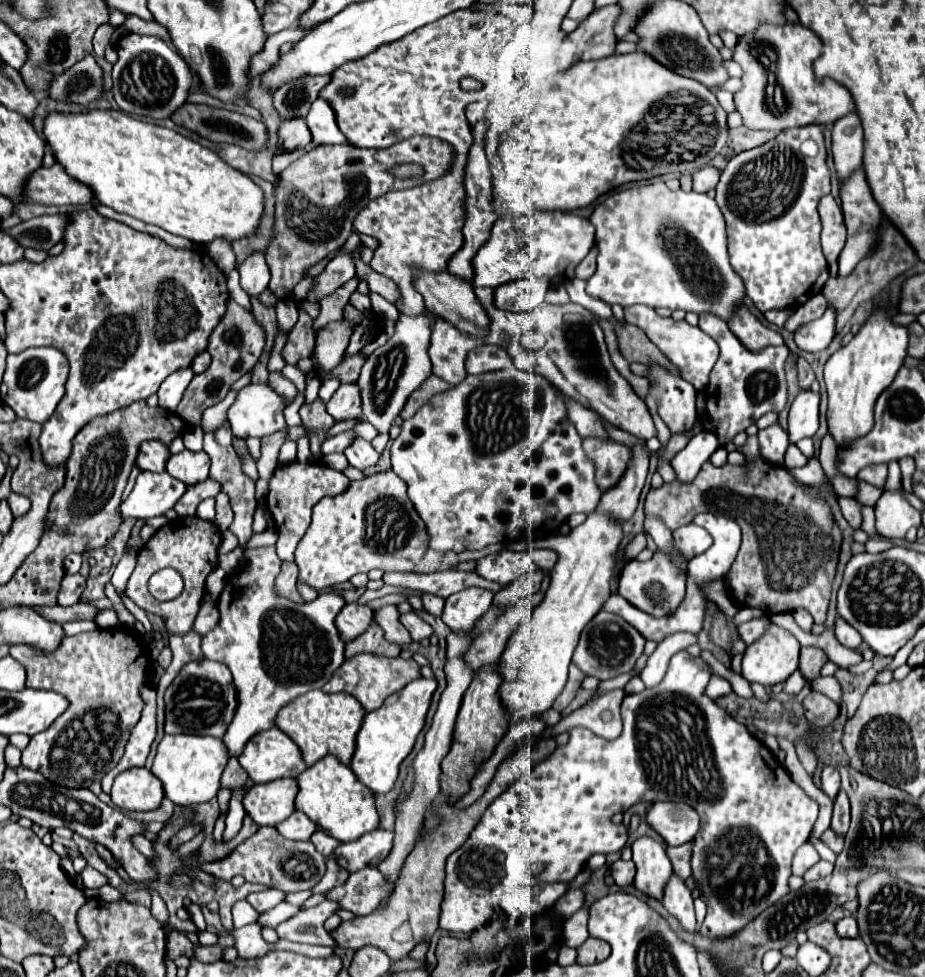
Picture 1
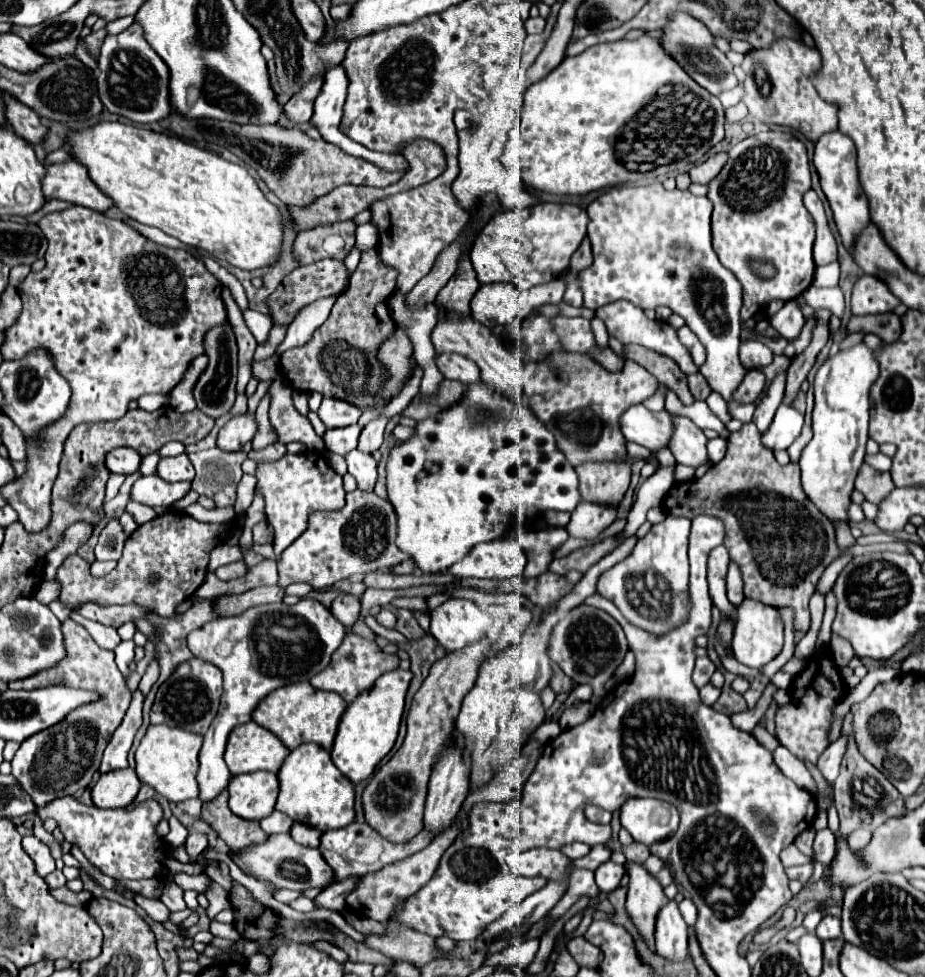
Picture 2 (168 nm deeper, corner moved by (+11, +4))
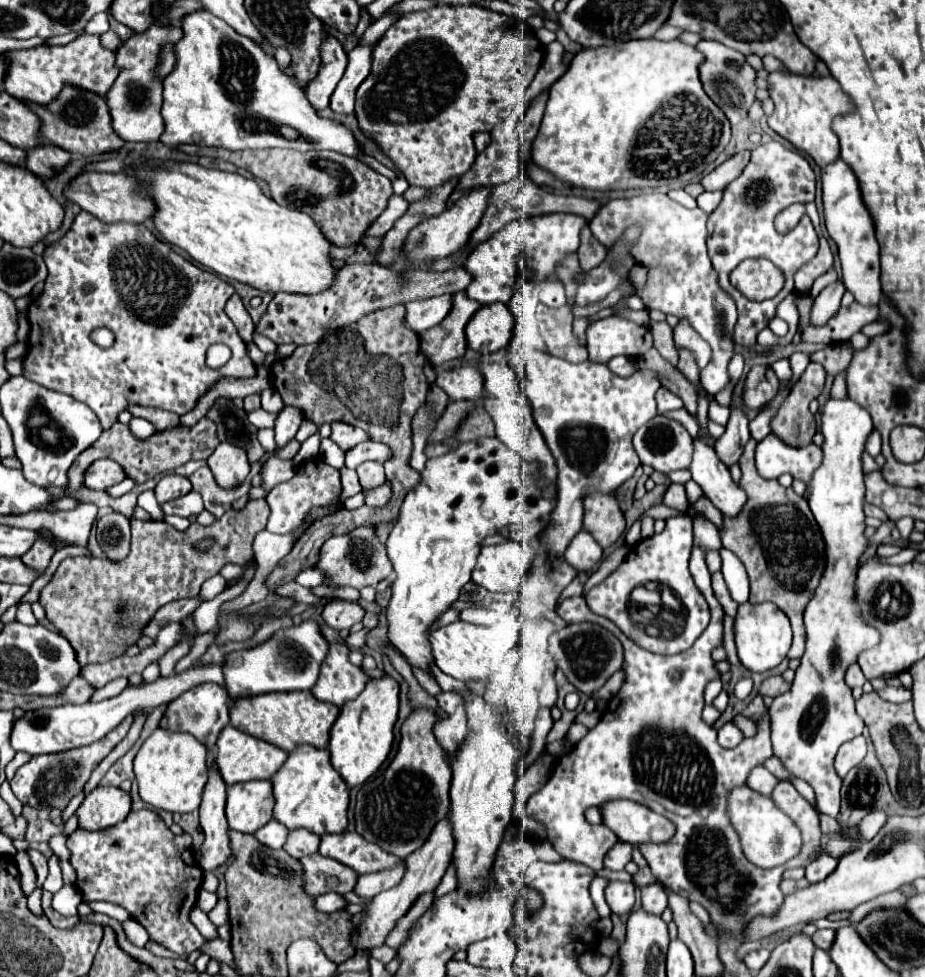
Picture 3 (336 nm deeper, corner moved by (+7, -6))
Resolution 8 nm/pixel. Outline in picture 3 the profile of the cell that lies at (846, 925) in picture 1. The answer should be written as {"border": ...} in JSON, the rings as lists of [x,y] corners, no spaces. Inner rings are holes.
{"border":[[[818,929],[818,931],[812,935],[812,941],[814,941],[816,947],[820,947],[820,949],[824,949],[824,951],[830,951],[830,947],[832,947],[832,943],[834,943],[834,935],[836,935],[836,931],[832,931],[832,929]]]}

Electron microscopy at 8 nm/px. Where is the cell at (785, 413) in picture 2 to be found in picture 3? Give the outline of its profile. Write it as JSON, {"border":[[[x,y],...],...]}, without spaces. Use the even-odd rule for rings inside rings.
{"border":[[[774,433],[762,439],[756,447],[756,469],[764,479],[778,479],[782,473],[790,473],[792,477],[810,483],[810,475],[820,465],[820,461],[820,447],[790,447]]]}

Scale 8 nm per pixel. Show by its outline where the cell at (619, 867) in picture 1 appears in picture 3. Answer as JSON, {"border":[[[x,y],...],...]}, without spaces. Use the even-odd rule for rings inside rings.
{"border":[[[608,881],[606,901],[608,901],[612,913],[618,913],[618,915],[630,913],[632,905],[634,905],[634,883]]]}

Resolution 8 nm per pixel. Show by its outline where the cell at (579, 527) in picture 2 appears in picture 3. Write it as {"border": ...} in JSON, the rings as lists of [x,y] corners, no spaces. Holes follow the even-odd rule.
{"border":[[[582,529],[568,545],[564,559],[578,571],[592,571],[602,559],[602,547],[586,529]]]}

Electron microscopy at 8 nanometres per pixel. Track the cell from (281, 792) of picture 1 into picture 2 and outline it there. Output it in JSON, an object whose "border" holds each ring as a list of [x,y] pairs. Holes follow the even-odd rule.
{"border":[[[254,771],[232,777],[228,785],[230,809],[242,819],[260,821],[274,811],[278,797],[278,779],[270,771]]]}

